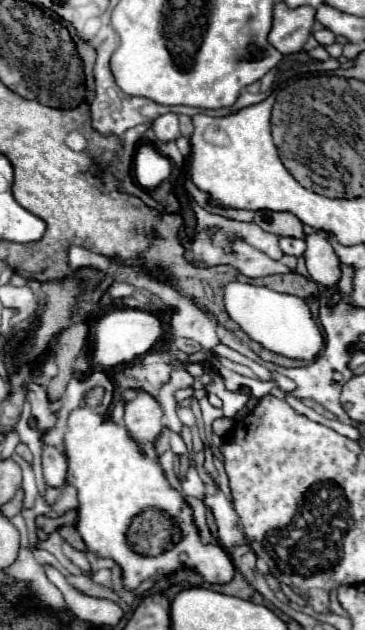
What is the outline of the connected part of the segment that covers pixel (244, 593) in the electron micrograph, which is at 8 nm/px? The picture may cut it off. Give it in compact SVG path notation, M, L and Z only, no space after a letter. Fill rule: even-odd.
M236 571L234 579L230 583L226 583L226 585L214 585L212 589L218 591L218 593L224 593L224 595L234 595L234 597L240 597L240 599L250 599L254 603L266 603L264 597L246 583L246 579L242 577L240 571Z

